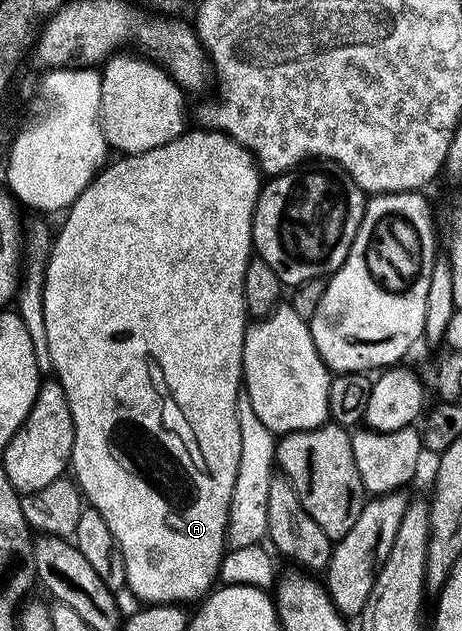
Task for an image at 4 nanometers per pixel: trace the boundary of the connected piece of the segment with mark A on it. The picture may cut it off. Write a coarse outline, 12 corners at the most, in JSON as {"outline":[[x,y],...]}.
{"outline":[[185,130],[44,269],[71,475],[145,605],[213,591],[262,173]]}

